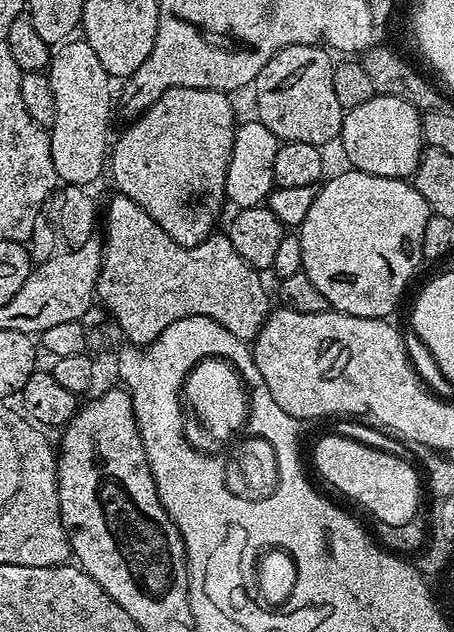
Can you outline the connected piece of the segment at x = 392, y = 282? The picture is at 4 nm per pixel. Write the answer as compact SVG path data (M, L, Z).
M348 171L338 176L330 175L318 187L315 202L311 202L307 218L303 218L299 229L303 270L307 278L315 282L319 294L327 298L332 311L351 314L355 318L389 318L396 310L417 263L422 263L423 230L427 230L431 213L423 194L419 194L408 179L392 180L366 172Z

